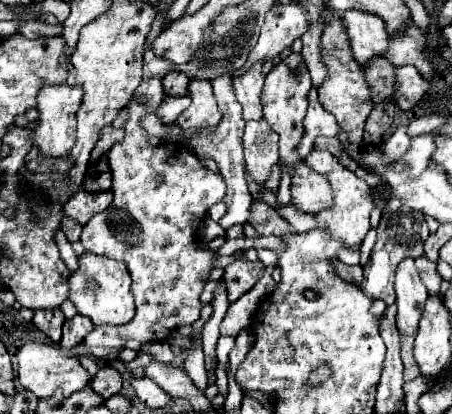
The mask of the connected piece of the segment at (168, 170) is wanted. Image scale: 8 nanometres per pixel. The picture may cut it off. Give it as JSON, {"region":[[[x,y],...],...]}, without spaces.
{"region":[[[132,96],[130,102],[126,104],[126,110],[128,110],[128,120],[124,126],[126,136],[120,142],[116,142],[108,152],[114,200],[102,214],[90,218],[90,222],[82,230],[80,242],[88,252],[122,260],[128,266],[136,296],[136,314],[130,322],[120,326],[95,326],[83,341],[88,347],[116,348],[124,346],[128,340],[140,340],[144,344],[158,342],[168,338],[170,334],[162,330],[174,330],[178,326],[196,322],[202,310],[200,302],[202,288],[218,258],[216,252],[202,248],[202,244],[196,242],[198,240],[196,232],[208,208],[224,198],[224,180],[220,178],[220,174],[212,174],[210,170],[206,170],[189,149],[179,149],[176,142],[170,140],[162,140],[160,144],[150,142],[150,134],[142,128],[142,118],[148,114],[148,104],[144,96]]]}

